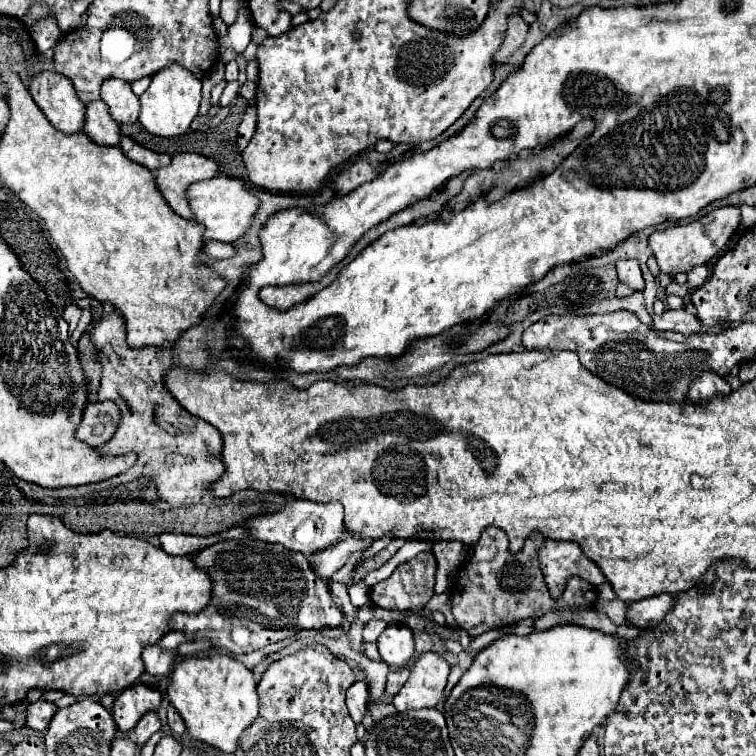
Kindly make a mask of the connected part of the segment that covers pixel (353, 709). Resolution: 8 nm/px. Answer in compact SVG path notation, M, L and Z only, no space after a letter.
M364 680L354 682L346 692L346 706L350 710L350 716L354 722L362 722L364 710L368 706L368 686Z

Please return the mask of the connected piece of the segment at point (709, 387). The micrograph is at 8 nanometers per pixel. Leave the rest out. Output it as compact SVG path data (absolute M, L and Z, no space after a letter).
M704 370L704 372L700 372L700 374L696 376L696 380L692 380L692 384L688 386L688 398L694 400L694 402L702 402L702 400L712 398L712 396L716 396L716 394L728 394L730 390L732 390L730 384L728 384L722 376Z

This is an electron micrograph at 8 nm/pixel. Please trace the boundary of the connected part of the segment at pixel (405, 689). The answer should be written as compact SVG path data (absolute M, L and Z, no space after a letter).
M422 652L410 668L410 678L394 696L392 704L398 712L410 708L434 708L446 688L450 674L448 662L436 652Z

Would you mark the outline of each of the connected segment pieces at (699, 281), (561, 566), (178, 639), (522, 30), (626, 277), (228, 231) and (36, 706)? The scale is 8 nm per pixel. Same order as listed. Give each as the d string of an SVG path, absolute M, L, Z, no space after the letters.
M696 266L696 268L692 268L692 272L688 272L688 284L690 284L690 288L692 290L696 290L698 286L702 286L704 282L706 282L706 276L708 276L708 270L706 270L706 266Z
M546 540L540 548L540 566L548 578L548 590L554 600L558 600L566 588L570 576L580 576L594 586L606 582L600 568L580 552L576 542L558 542Z
M168 632L158 644L164 648L164 650L174 650L178 648L182 642L188 642L190 638L184 634L184 632Z
M512 14L508 18L508 30L504 34L504 44L500 46L500 50L494 56L496 64L506 64L508 58L524 44L528 34L528 24L522 20L520 14Z
M620 260L616 262L618 280L628 284L634 290L644 290L644 278L640 272L640 264L636 260Z
M224 174L192 184L186 192L186 198L196 216L194 220L206 226L204 240L218 240L218 242L234 242L236 238L244 236L244 232L250 228L254 220L254 214L260 208L260 200L246 188L244 180Z
M34 702L28 706L26 710L26 728L30 730L38 730L38 732L44 732L48 728L48 722L50 718L54 716L56 712L56 706L52 702Z

